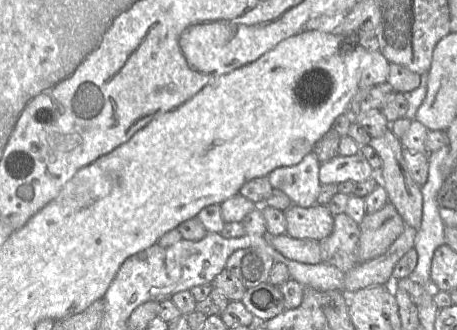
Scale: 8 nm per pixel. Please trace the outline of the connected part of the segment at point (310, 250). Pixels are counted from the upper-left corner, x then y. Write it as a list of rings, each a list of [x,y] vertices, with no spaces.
[[[286,233],[268,237],[271,246],[284,257],[305,264],[322,262],[320,242],[313,239],[296,239]]]

